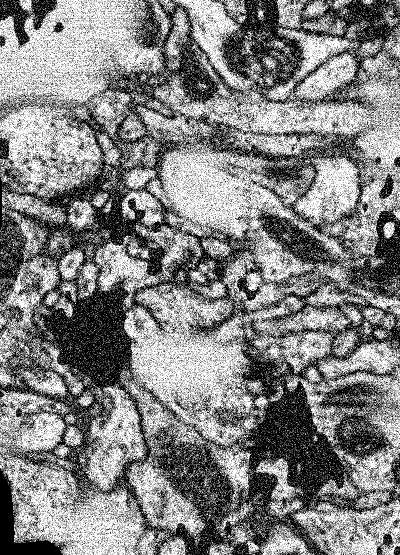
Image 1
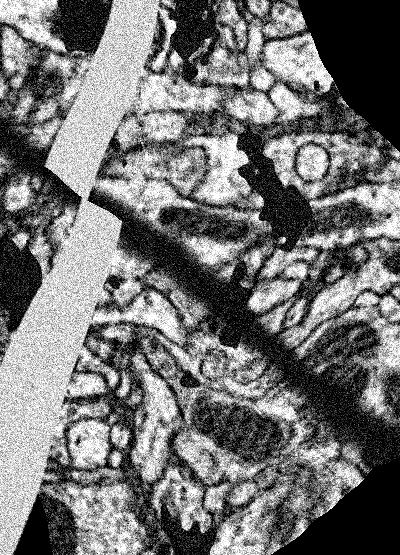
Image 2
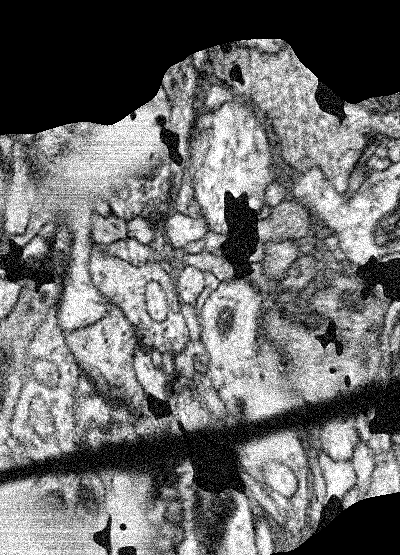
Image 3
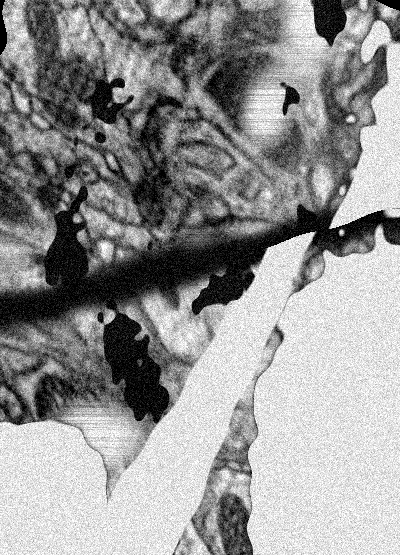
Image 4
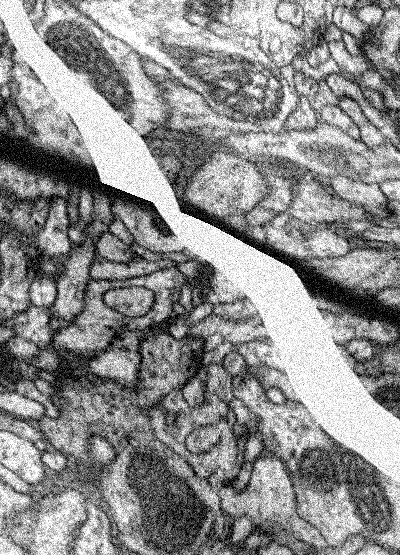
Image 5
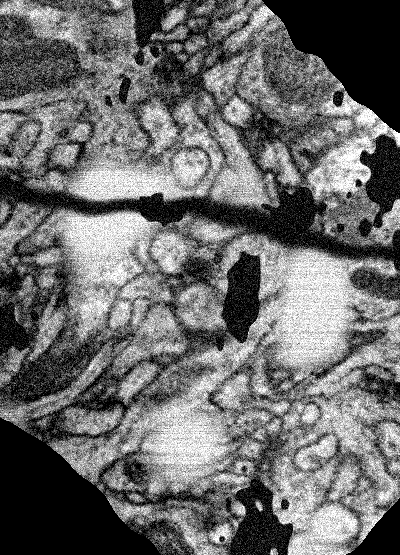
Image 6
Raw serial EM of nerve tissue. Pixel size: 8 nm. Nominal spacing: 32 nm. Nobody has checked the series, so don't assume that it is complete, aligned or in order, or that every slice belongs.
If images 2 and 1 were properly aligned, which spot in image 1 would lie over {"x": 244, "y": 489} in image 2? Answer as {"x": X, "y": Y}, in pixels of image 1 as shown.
{"x": 178, "y": 548}

